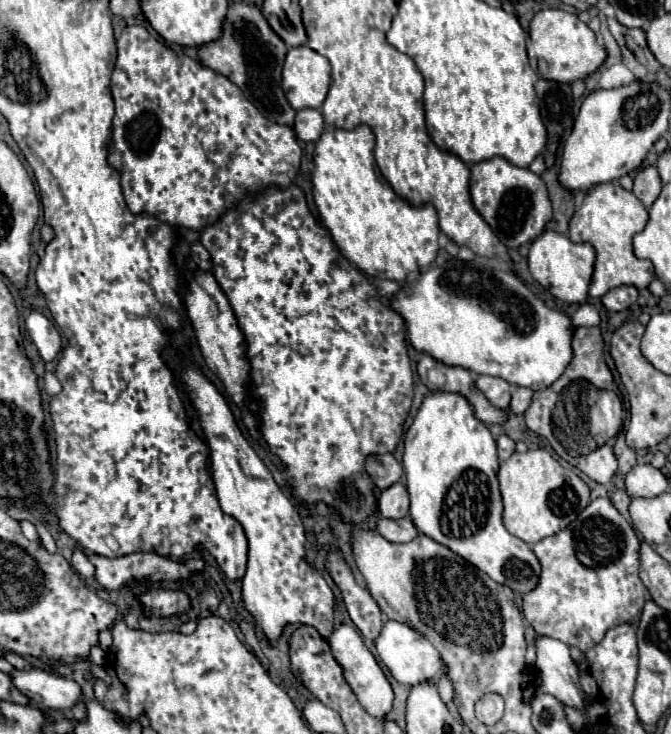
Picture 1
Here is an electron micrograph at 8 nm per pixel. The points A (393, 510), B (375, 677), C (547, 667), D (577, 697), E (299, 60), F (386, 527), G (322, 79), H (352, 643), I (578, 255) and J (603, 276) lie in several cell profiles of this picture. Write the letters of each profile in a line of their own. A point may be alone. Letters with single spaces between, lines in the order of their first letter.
A
B H
C D
E G
F
I
J

